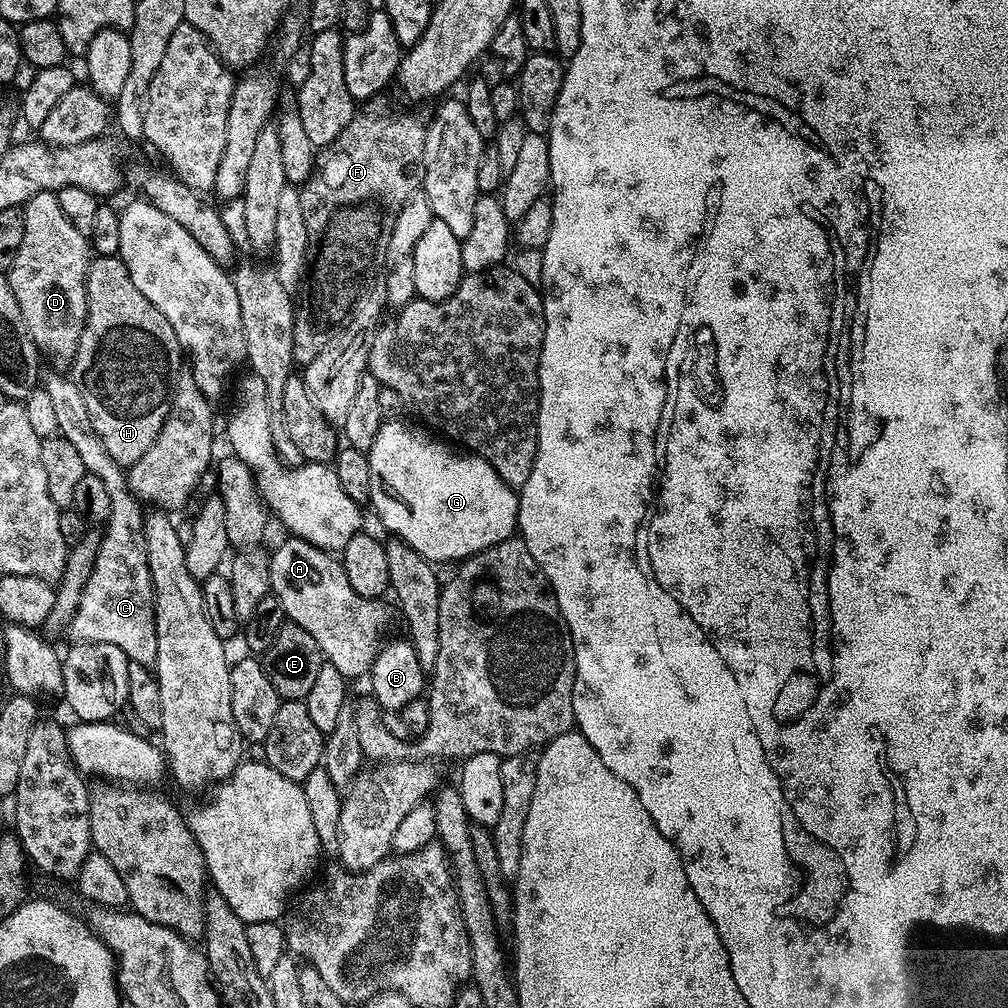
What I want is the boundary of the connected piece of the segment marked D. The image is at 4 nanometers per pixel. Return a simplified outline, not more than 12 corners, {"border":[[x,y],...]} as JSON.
{"border":[[54,192],[22,206],[6,272],[31,343],[67,365],[88,317],[90,240]]}

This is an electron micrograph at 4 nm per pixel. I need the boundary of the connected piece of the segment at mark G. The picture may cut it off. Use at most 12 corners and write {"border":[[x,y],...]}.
{"border":[[385,420],[370,508],[433,562],[513,539],[494,466]]}

